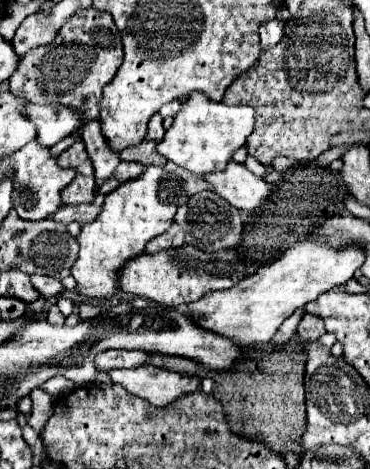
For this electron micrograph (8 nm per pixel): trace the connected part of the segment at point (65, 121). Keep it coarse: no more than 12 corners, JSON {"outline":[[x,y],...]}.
{"outline":[[26,103],[42,147],[56,145],[82,125],[78,111]]}

